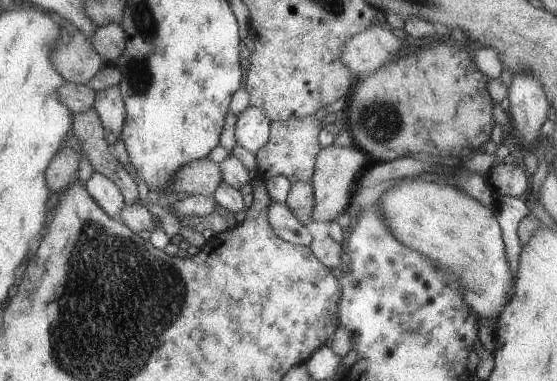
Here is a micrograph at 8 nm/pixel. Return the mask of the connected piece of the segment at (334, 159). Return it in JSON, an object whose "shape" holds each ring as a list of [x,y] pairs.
{"shape":[[[330,144],[323,147],[316,156],[315,170],[310,184],[316,188],[316,200],[313,207],[311,221],[332,221],[344,212],[352,203],[356,180],[360,173],[369,165],[370,159],[366,152],[356,145],[339,146]]]}

